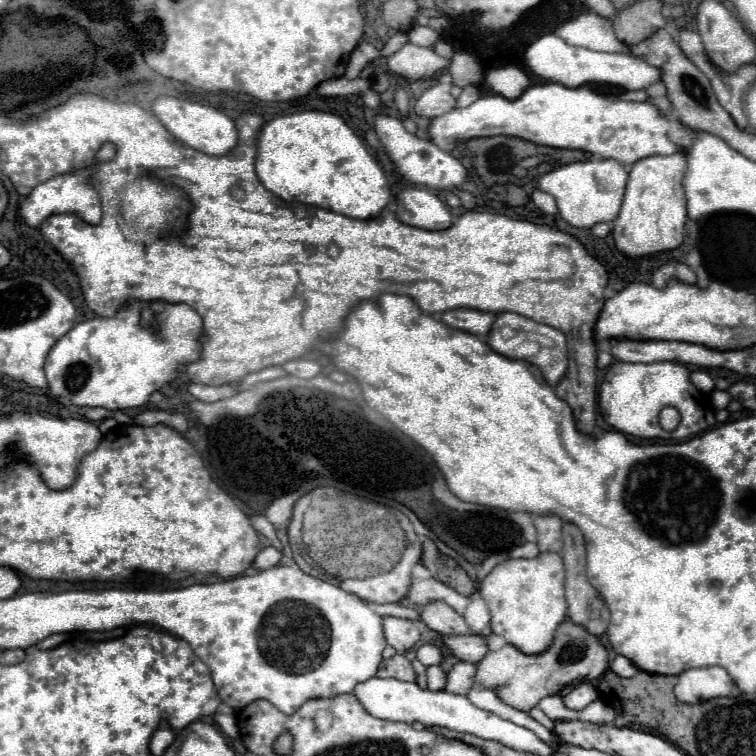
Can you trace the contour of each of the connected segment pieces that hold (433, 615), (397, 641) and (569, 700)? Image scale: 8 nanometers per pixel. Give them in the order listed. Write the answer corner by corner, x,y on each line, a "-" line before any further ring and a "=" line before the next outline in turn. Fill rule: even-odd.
428,602
420,610
420,620
442,636
454,634
470,634
464,618
456,614
446,602
=
384,618
384,636
390,646
394,646
398,652
406,652
420,640
420,630
414,620
406,618
=
582,682
578,684
576,688
572,688
566,696
564,696
564,704
570,708
570,710
584,710
590,702
598,700
598,692
592,684
588,682

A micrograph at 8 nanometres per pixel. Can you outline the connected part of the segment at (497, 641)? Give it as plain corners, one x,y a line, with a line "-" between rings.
490,614
490,626
488,626
488,630
486,632
482,632
484,636
488,636
489,638
489,652
496,652
496,650
500,650
502,646
506,646
506,644
502,643
502,639
498,634
494,634
492,632
492,614

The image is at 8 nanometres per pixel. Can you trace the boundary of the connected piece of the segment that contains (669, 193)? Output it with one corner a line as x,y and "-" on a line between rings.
682,154
648,156
634,162
626,184
626,194
618,218
612,222
612,238
616,248
628,258
646,258
654,252
674,250
684,240
686,202
682,190
682,176
686,162

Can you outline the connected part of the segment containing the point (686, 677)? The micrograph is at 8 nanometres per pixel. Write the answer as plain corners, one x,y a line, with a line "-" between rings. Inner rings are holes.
720,666
706,668
690,668
678,676
678,684
674,694
680,702
696,704
700,700
710,700
716,697
752,696
742,692
736,682
728,676
728,672

